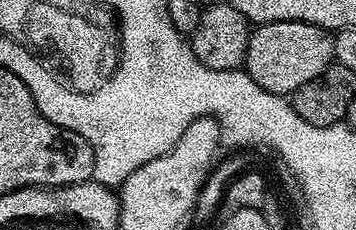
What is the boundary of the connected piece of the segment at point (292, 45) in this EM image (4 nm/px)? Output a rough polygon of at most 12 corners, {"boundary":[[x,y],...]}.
{"boundary":[[299,21],[262,23],[244,70],[292,96],[334,62],[334,36]]}

